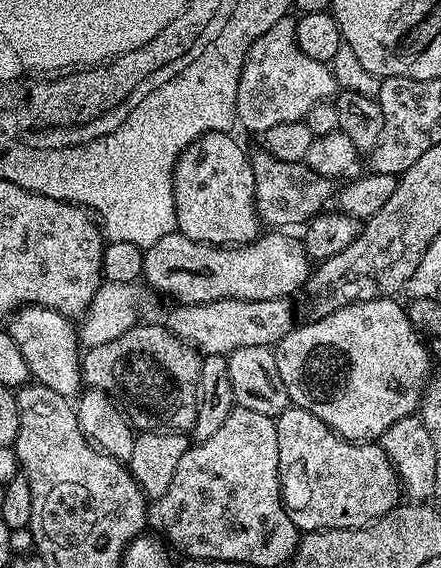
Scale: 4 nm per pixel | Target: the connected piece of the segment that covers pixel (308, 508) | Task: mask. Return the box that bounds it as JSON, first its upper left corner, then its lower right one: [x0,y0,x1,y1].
[274,408,400,533]

